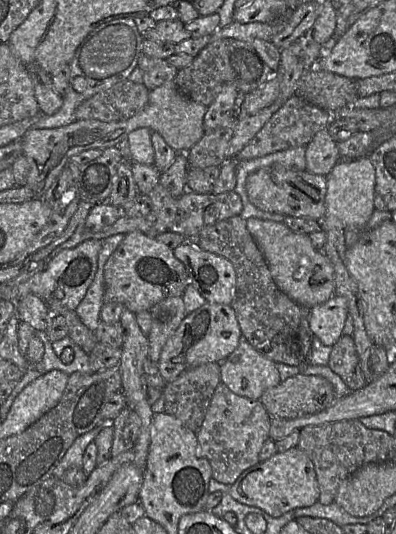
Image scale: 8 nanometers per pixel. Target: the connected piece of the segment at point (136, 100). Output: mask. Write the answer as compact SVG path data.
M128 79L82 102L75 110L76 120L122 121L135 115L148 102L149 90L143 83Z

